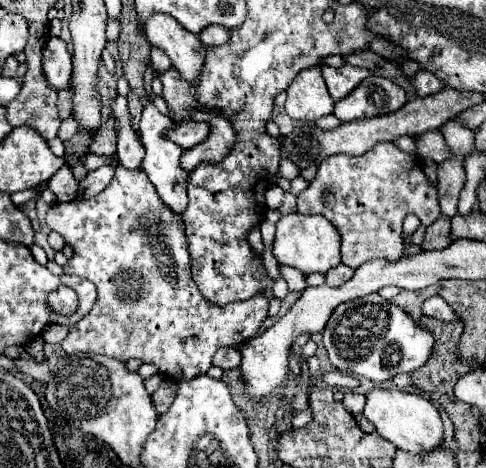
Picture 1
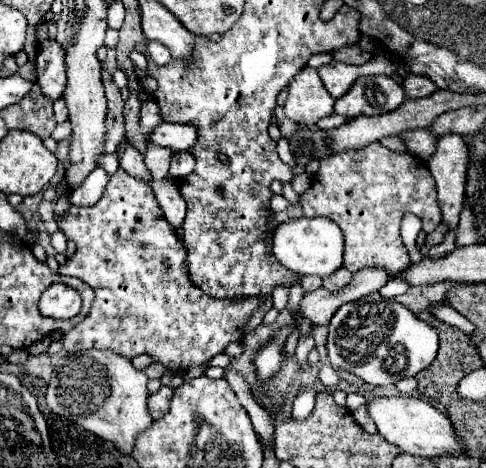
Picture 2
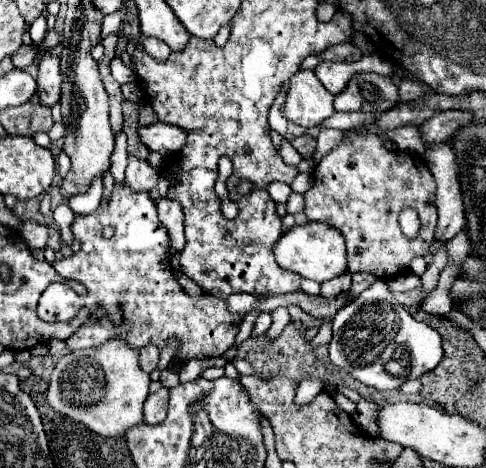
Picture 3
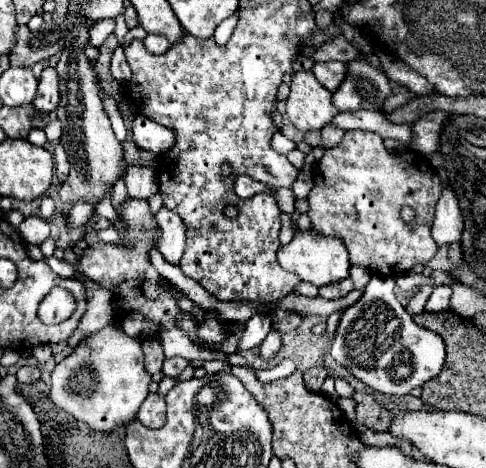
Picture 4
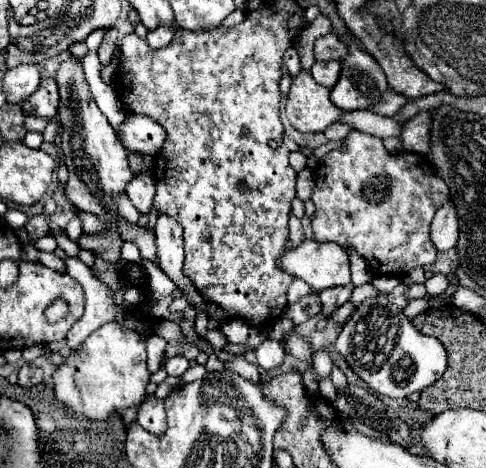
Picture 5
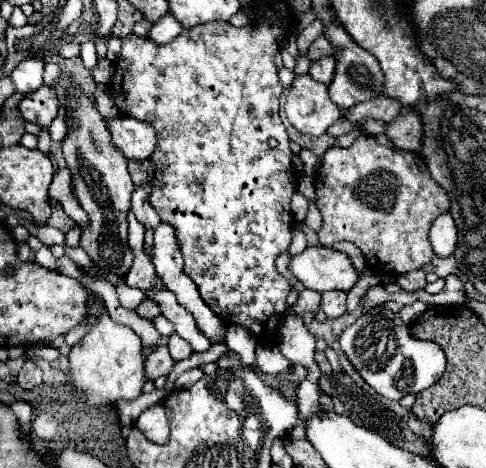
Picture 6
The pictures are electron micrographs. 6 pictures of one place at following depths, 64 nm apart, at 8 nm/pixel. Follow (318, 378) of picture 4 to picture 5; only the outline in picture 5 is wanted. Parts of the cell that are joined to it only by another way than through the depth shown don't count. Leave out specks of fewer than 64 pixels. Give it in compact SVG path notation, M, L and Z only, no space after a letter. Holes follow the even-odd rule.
M318 350L318 352L314 354L314 368L316 368L320 380L330 374L330 370L332 370L332 360L330 360L330 356L328 356L326 350Z

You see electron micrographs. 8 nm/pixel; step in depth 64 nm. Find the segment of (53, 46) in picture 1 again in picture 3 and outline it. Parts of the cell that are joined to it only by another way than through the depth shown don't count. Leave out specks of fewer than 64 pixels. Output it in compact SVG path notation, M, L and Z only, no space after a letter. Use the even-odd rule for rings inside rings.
M50 52L40 54L38 98L42 106L54 106L60 100L60 58L50 56Z

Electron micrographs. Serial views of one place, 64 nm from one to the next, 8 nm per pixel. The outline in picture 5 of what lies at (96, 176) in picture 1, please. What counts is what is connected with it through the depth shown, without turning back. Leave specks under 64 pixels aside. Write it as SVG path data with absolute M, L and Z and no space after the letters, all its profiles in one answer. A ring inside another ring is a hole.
M74 216L74 218L72 218L72 222L70 222L68 228L66 228L66 236L68 236L70 240L78 242L78 238L82 236L82 222L80 222L80 216Z

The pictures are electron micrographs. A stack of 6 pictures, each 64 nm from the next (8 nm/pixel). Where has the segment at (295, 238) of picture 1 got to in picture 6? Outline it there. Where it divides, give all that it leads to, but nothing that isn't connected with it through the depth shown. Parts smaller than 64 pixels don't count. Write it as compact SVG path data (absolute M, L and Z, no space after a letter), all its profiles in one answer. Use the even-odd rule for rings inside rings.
M326 246L306 248L302 254L292 256L288 268L304 284L304 288L320 294L330 290L348 292L358 280L352 260L346 254Z

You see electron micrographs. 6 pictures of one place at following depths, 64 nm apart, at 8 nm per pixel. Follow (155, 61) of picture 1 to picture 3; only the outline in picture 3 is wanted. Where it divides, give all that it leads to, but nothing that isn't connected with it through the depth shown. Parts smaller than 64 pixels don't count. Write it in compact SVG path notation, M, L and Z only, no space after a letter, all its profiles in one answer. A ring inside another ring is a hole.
M140 36L140 42L142 42L144 50L146 50L152 58L156 58L156 60L166 60L168 54L170 54L168 44L164 44L164 42L158 40L158 38L146 38L146 36Z

